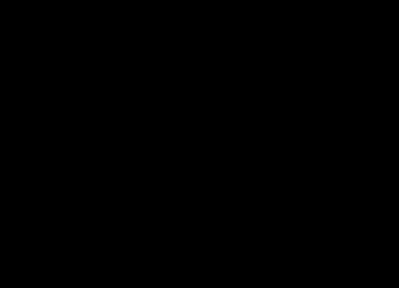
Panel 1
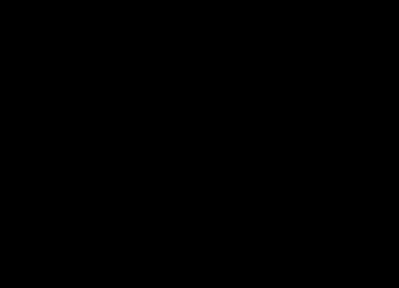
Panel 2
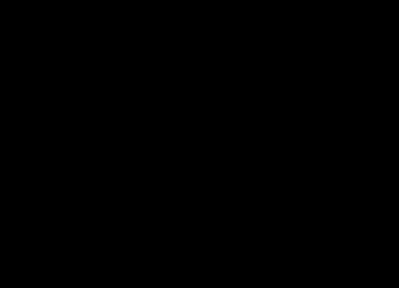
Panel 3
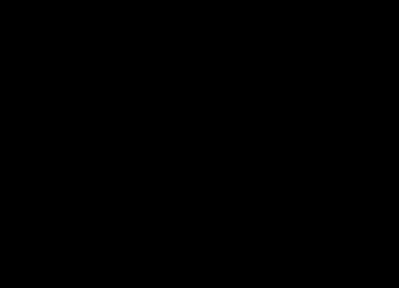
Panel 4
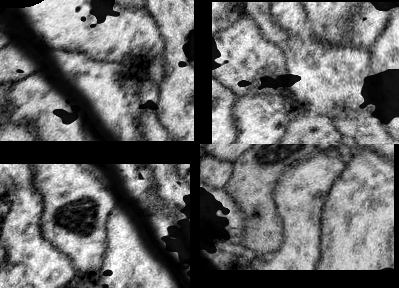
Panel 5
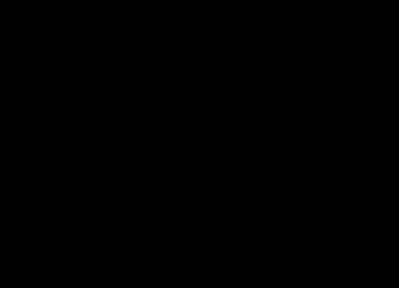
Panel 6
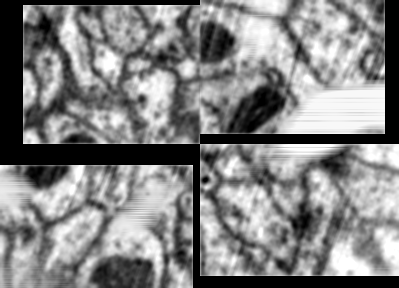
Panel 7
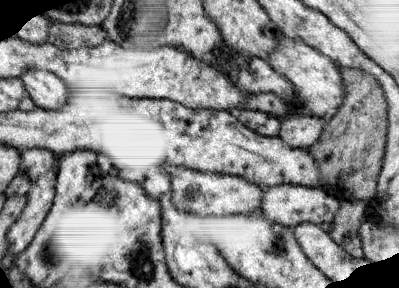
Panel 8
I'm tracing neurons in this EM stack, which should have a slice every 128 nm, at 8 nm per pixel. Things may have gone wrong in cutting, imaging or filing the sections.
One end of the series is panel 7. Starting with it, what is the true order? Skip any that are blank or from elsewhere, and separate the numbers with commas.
7, 5, 8

